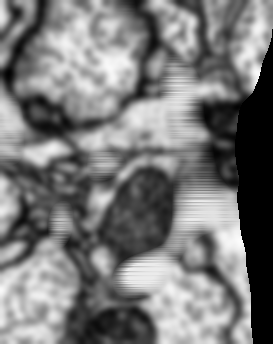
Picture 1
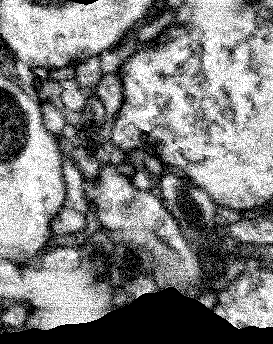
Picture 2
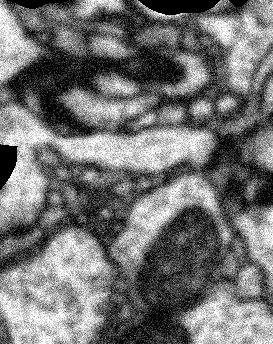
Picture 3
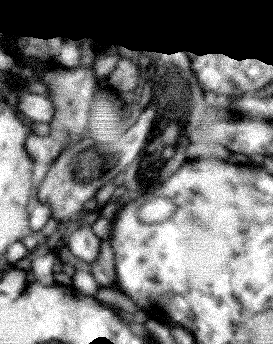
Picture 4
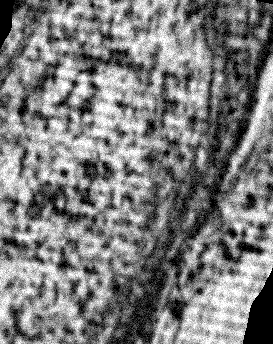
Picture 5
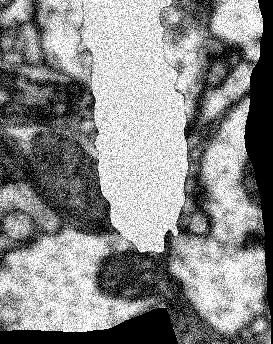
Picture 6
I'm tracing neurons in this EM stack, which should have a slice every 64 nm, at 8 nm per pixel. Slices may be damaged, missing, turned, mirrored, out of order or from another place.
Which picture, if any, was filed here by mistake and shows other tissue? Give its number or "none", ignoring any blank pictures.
5

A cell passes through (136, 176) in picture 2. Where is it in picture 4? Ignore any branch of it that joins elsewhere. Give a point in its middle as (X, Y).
(104, 194)

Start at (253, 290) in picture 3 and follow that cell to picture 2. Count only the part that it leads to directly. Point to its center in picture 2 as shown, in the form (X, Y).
(64, 260)

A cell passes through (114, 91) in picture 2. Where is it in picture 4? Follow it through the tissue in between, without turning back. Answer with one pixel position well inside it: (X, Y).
(103, 272)

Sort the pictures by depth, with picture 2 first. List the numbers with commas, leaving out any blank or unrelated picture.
2, 4, 6, 1, 3

